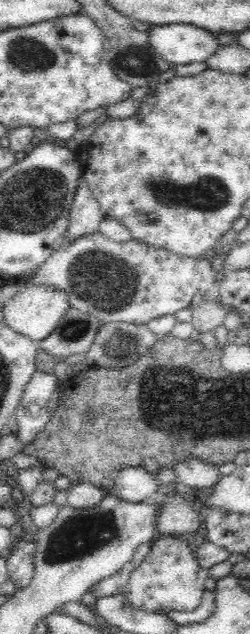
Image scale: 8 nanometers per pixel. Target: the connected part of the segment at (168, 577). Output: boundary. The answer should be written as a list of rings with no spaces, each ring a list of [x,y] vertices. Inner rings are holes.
[[[174,533],[157,535],[146,559],[131,573],[123,594],[135,609],[149,612],[157,612],[159,609],[193,611],[200,604],[206,590],[204,583],[208,578],[208,571],[201,568],[189,539],[178,536]]]

